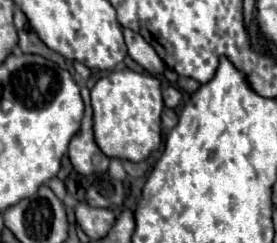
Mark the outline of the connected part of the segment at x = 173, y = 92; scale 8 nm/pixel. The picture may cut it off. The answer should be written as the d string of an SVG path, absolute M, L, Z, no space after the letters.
M166 87L162 91L162 97L164 97L166 107L176 107L182 101L182 95L180 95L180 91L176 87Z

